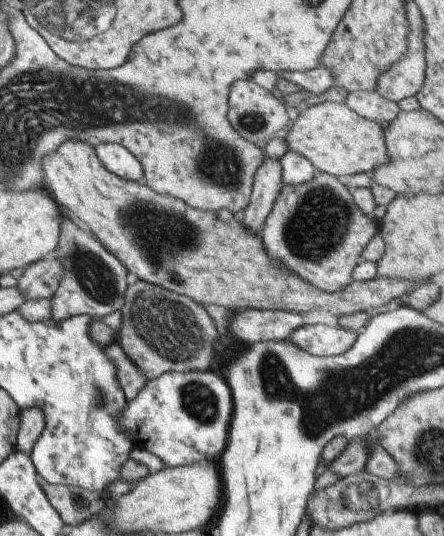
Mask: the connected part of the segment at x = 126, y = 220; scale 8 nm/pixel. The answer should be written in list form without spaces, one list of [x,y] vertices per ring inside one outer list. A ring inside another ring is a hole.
[[[68,139],[64,141],[54,153],[42,157],[42,171],[45,189],[76,217],[76,223],[88,227],[98,241],[110,252],[130,274],[140,277],[144,282],[150,282],[167,289],[179,298],[190,298],[200,306],[220,305],[228,311],[235,312],[246,308],[259,310],[294,311],[294,313],[314,313],[325,311],[338,317],[358,314],[368,309],[386,305],[392,299],[402,297],[411,283],[404,279],[386,279],[378,276],[374,281],[353,281],[342,291],[322,291],[314,285],[292,273],[278,261],[272,261],[264,249],[262,237],[244,227],[241,214],[230,211],[198,211],[188,207],[184,201],[174,197],[162,197],[154,193],[145,183],[126,180],[110,173],[100,163],[94,146],[82,139]]]

